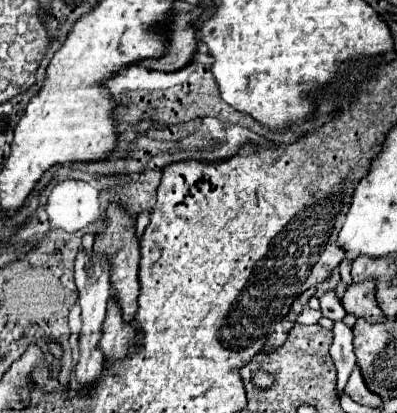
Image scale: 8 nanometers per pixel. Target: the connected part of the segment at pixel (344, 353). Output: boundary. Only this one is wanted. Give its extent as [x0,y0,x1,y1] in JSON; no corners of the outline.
[330,321,356,395]

